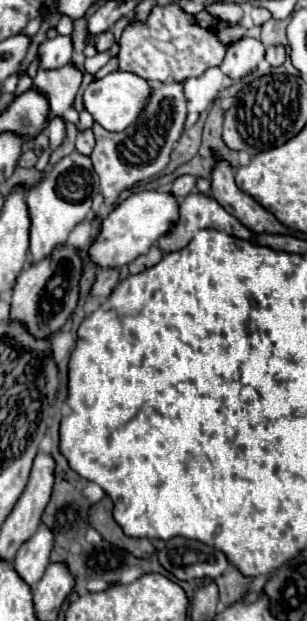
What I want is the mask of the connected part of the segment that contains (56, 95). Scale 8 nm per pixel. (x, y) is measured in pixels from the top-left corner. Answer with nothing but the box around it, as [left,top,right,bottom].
[34,65,82,125]

